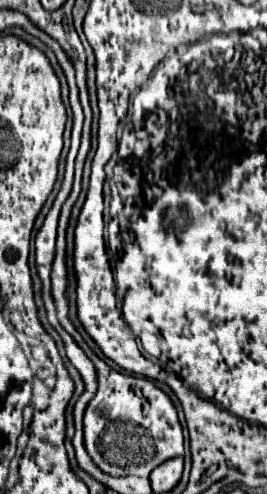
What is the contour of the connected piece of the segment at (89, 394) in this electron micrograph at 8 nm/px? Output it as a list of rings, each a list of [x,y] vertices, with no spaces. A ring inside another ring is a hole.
[[[61,323],[57,325],[57,333],[63,337],[65,341],[65,349],[67,349],[67,357],[69,361],[79,369],[83,381],[85,381],[85,393],[79,397],[79,401],[75,403],[75,423],[83,423],[83,415],[85,415],[85,409],[89,405],[89,401],[95,397],[97,393],[97,369],[93,365],[93,361],[83,353],[83,349],[75,343],[75,339],[61,327]]]

